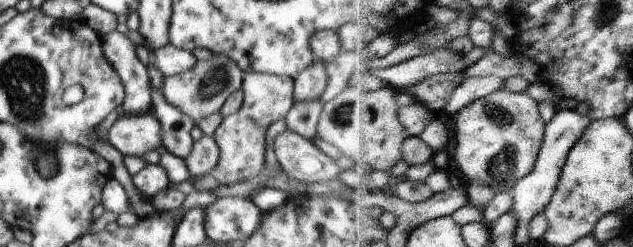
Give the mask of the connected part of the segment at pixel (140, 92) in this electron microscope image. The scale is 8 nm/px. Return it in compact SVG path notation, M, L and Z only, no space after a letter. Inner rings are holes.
M114 30L103 38L106 59L117 71L125 89L123 114L143 114L153 111L151 79L148 68L136 55L136 47L127 35Z

